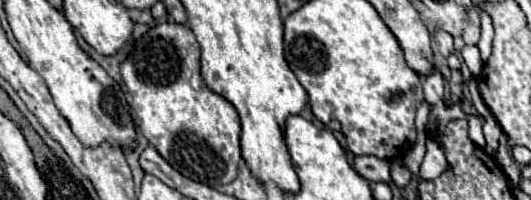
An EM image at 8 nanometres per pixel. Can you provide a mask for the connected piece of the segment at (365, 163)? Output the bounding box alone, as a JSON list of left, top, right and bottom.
[355,157,391,183]

